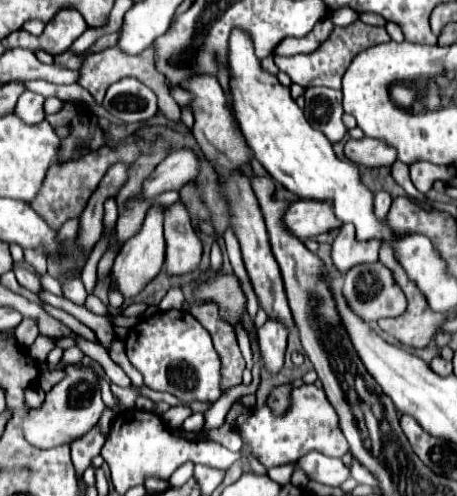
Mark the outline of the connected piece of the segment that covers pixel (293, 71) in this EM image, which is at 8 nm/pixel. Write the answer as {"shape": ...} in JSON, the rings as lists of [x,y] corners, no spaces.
{"shape":[[[357,20],[357,22],[349,24],[347,28],[335,26],[333,32],[331,32],[331,36],[315,52],[311,52],[311,54],[297,54],[297,56],[291,56],[291,58],[275,58],[275,64],[295,84],[299,84],[303,88],[307,88],[307,86],[327,86],[327,88],[341,90],[341,78],[343,78],[347,66],[351,64],[351,60],[361,50],[371,48],[375,44],[383,44],[383,42],[389,42],[389,36],[387,36],[385,28],[381,28],[381,26],[369,26],[369,24],[363,24],[361,20]]]}

